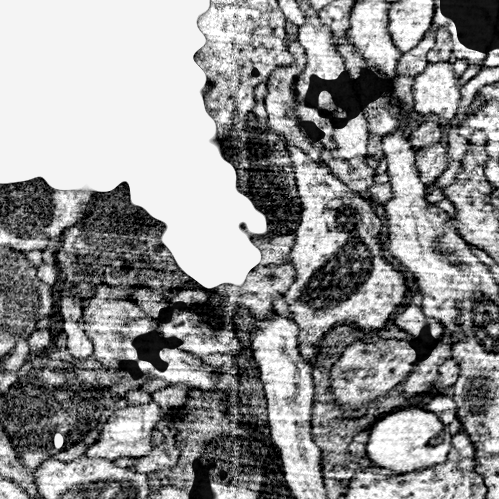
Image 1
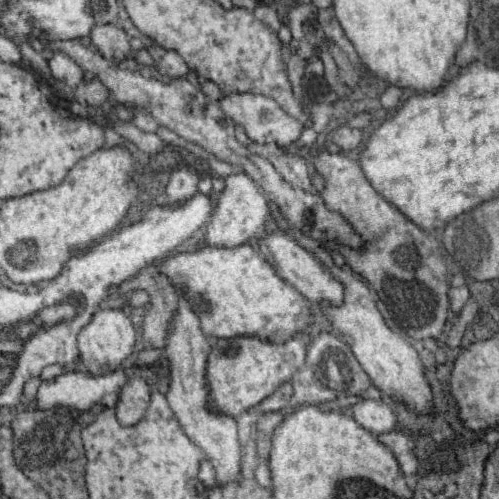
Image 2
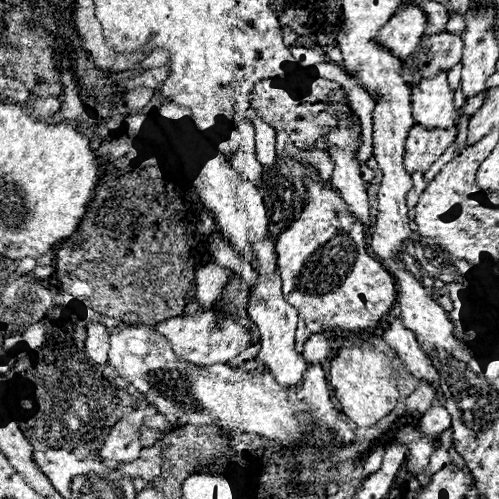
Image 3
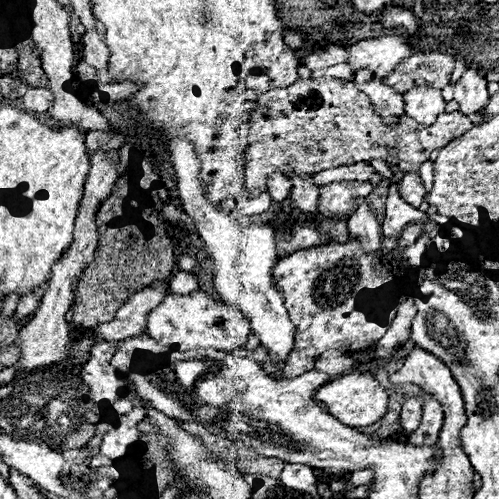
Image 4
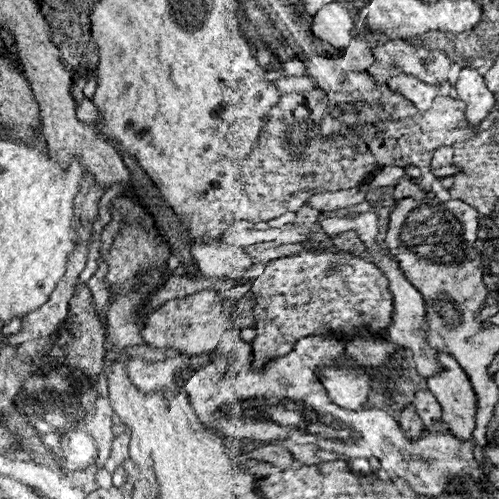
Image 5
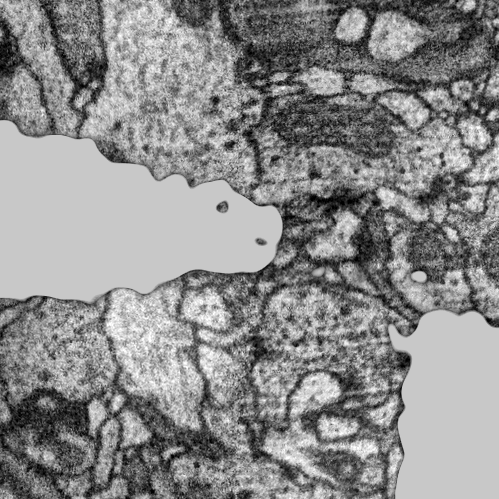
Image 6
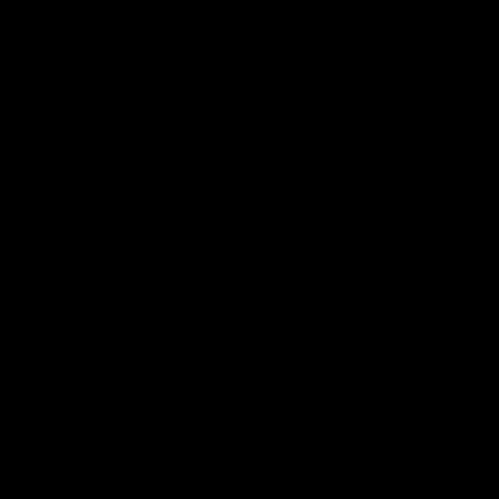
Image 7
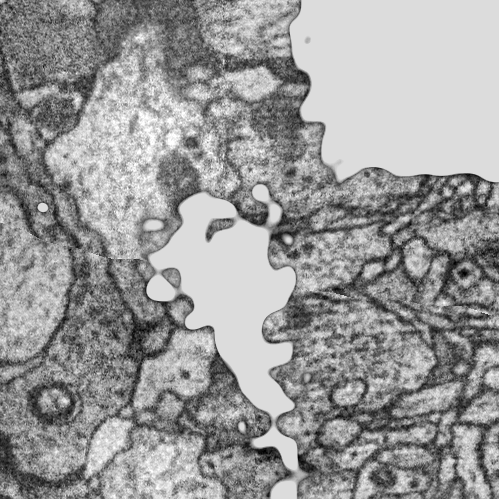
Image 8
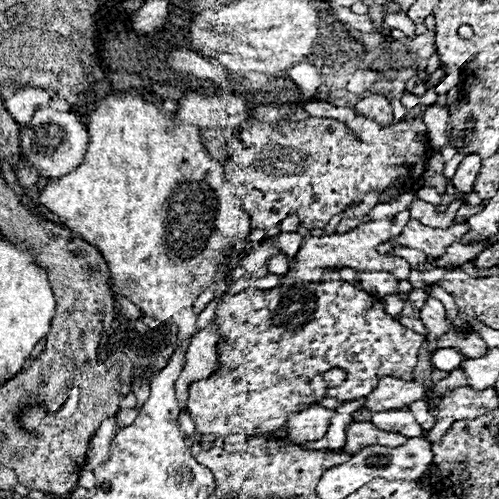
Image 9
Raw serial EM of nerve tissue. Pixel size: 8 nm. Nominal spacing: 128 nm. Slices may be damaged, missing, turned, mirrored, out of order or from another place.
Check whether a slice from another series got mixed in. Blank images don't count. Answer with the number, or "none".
2

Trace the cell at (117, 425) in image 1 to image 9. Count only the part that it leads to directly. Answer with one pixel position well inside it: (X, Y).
(358, 250)

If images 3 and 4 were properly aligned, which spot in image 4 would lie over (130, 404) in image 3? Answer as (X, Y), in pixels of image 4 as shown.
(125, 404)

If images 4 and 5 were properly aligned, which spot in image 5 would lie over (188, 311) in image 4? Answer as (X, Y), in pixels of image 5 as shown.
(182, 317)

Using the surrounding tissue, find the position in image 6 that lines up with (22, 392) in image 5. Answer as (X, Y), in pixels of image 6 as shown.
(22, 374)

